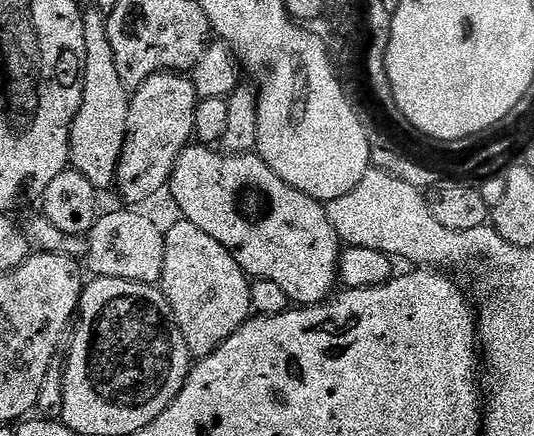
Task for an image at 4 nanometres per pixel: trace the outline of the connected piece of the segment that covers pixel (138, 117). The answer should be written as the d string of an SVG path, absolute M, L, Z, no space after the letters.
M157 72L153 76L148 76L138 88L132 89L127 110L127 134L123 138L123 150L119 154L115 181L116 191L121 191L122 198L129 203L126 205L141 206L144 200L151 199L160 188L162 191L168 185L177 160L194 139L195 106L198 99L192 79L180 72Z

